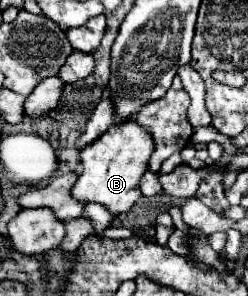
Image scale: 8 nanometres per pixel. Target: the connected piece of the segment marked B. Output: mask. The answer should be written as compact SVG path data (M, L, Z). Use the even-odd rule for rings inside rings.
M130 119L130 123L114 123L104 135L100 135L90 147L80 153L82 173L72 187L72 197L84 203L100 203L114 215L130 211L130 207L142 197L140 179L148 171L148 159L154 151L150 133Z

